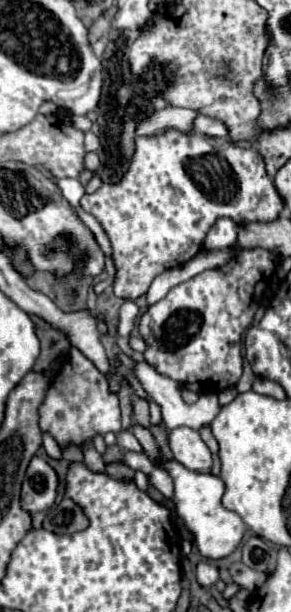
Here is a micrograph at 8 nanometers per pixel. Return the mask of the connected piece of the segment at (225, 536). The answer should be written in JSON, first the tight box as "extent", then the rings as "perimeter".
{"extent":[129,424,245,560],"perimeter":[[[133,424],[133,426],[129,426],[129,432],[135,434],[135,438],[139,440],[139,444],[143,446],[143,454],[151,460],[151,464],[157,466],[157,468],[167,470],[169,476],[173,478],[173,484],[175,484],[173,504],[175,504],[177,516],[193,532],[199,552],[205,558],[211,558],[211,560],[219,560],[219,558],[229,556],[241,544],[243,534],[245,534],[245,524],[243,524],[243,520],[235,512],[225,510],[221,506],[221,496],[225,492],[223,480],[219,476],[215,476],[215,474],[203,474],[203,472],[189,470],[189,468],[185,468],[177,460],[165,460],[163,454],[161,454],[161,448],[155,442],[155,438],[153,438],[153,434],[151,434],[149,428]]]}

